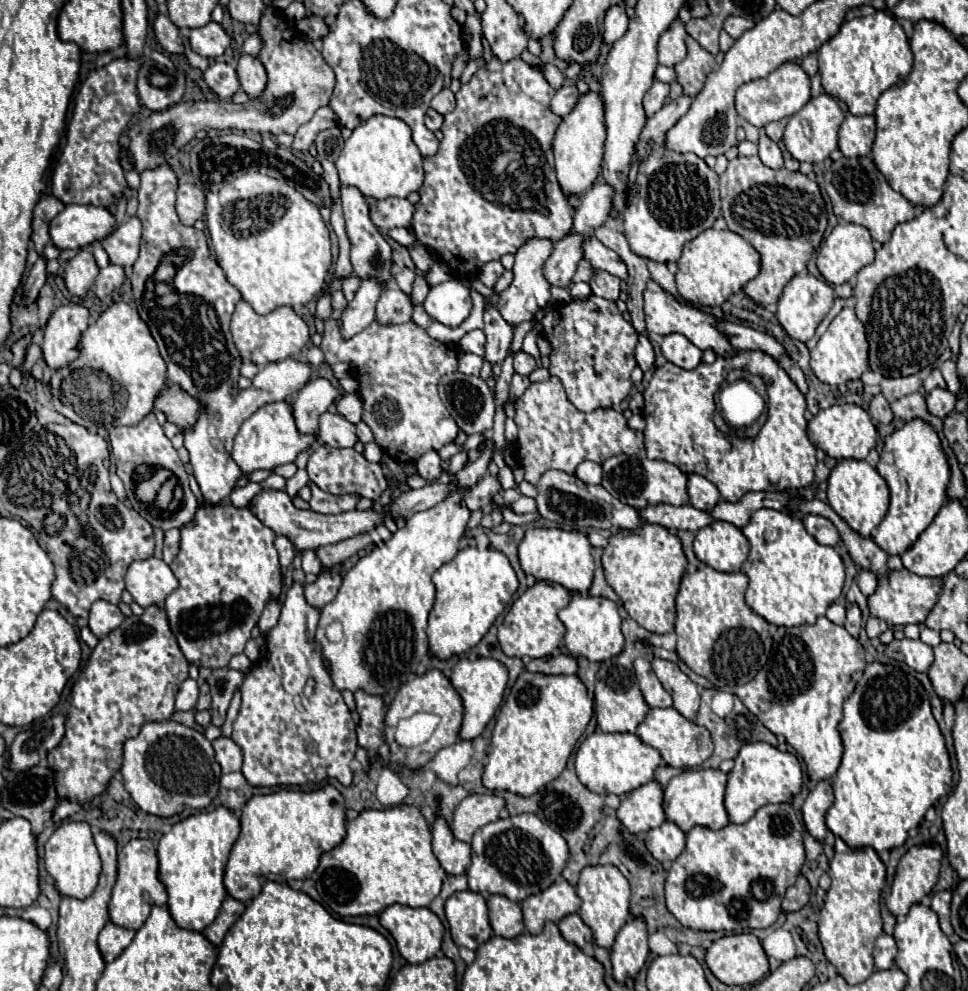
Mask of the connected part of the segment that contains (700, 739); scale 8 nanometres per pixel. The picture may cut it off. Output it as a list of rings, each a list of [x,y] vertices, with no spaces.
[[[652,708],[646,714],[644,722],[638,726],[636,736],[644,744],[656,748],[660,752],[662,760],[668,766],[682,768],[682,770],[702,766],[710,758],[710,754],[714,750],[714,744],[712,744],[712,738],[708,734],[708,730],[702,728],[702,726],[698,726],[698,724],[694,724],[694,722],[690,722],[690,720],[686,720],[674,708]]]

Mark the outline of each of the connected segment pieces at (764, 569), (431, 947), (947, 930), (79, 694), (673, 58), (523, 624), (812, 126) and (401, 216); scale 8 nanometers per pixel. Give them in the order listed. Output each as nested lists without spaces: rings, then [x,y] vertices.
[[[756,510],[742,534],[750,542],[750,554],[744,562],[744,574],[750,584],[746,604],[768,624],[802,626],[814,624],[838,600],[844,586],[844,564],[832,546],[818,544],[804,528],[802,520],[778,510]]]
[[[388,906],[386,910],[382,910],[378,914],[380,924],[392,934],[392,938],[396,940],[396,948],[400,952],[400,956],[410,962],[410,964],[422,964],[424,960],[436,956],[440,952],[440,944],[442,944],[442,934],[444,934],[444,926],[438,920],[438,916],[434,912],[430,912],[428,908],[410,908],[410,906]]]
[[[934,892],[932,900],[930,900],[930,908],[938,914],[940,920],[940,928],[946,936],[952,936],[952,926],[950,926],[950,898],[952,892]]]
[[[150,606],[142,616],[126,618],[116,630],[98,642],[92,650],[88,668],[80,674],[80,680],[72,688],[72,698],[66,714],[64,738],[52,752],[48,752],[48,768],[54,772],[54,784],[58,798],[78,802],[80,806],[90,804],[96,796],[104,794],[114,772],[122,766],[122,744],[128,738],[138,736],[142,724],[168,720],[174,712],[174,698],[178,686],[188,678],[188,662],[180,652],[174,634],[170,632],[168,618],[162,608]]]
[[[674,20],[670,28],[660,36],[658,62],[664,66],[676,66],[686,56],[686,30],[680,20]]]
[[[536,582],[532,588],[528,588],[508,610],[504,616],[504,622],[498,626],[498,642],[506,656],[512,658],[544,658],[558,650],[562,638],[564,638],[564,626],[558,620],[558,610],[566,608],[570,602],[570,592],[562,588],[560,584],[548,584],[548,582]]]
[[[820,94],[818,98],[812,98],[800,112],[796,112],[784,132],[784,146],[796,158],[798,162],[824,162],[832,150],[838,146],[838,130],[844,122],[844,112],[838,106],[838,102],[830,94]]]
[[[402,198],[378,200],[376,210],[374,208],[370,210],[370,218],[380,230],[390,230],[396,226],[410,228],[412,216],[414,216],[414,206]]]

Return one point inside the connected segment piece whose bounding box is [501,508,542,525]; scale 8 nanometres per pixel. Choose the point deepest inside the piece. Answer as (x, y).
(512, 518)

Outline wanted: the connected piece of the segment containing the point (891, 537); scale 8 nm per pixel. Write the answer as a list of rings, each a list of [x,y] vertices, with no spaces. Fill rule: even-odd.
[[[922,420],[906,422],[900,430],[886,438],[876,470],[890,488],[890,508],[872,534],[872,540],[876,540],[876,544],[880,544],[884,552],[888,552],[888,556],[902,556],[908,548],[912,548],[920,532],[928,528],[936,512],[946,502],[950,468],[942,452],[938,434]],[[886,458],[890,462],[886,462]]]

